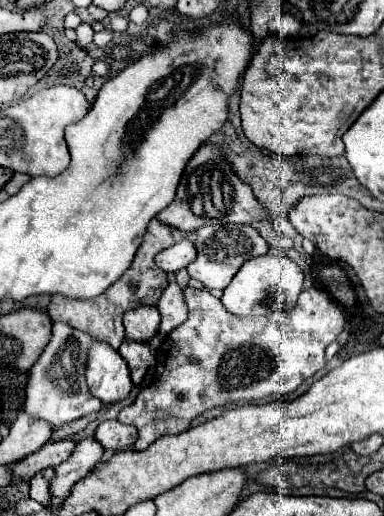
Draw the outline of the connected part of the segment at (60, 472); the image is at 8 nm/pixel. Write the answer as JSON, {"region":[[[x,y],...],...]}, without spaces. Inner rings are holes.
{"region":[[[83,437],[71,457],[55,469],[55,477],[51,483],[51,495],[67,499],[71,487],[81,481],[103,457],[103,447],[95,437]]]}

